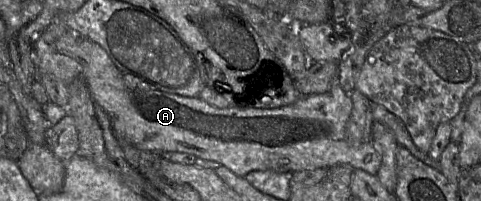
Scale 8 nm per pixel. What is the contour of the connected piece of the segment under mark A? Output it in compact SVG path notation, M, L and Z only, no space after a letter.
M70 28L53 43L46 43L43 40L33 41L32 59L39 74L53 75L66 84L82 76L93 100L110 117L113 131L121 147L122 144L129 144L139 150L157 153L171 151L190 153L198 158L218 162L243 177L256 170L295 172L342 164L376 175L381 165L381 156L372 141L357 146L352 146L346 141L346 126L351 118L352 100L350 93L344 92L339 85L338 78L335 78L326 93L301 95L293 104L287 106L219 108L200 97L183 96L157 88L143 90L127 86L123 72L115 65L107 51L98 43Z

